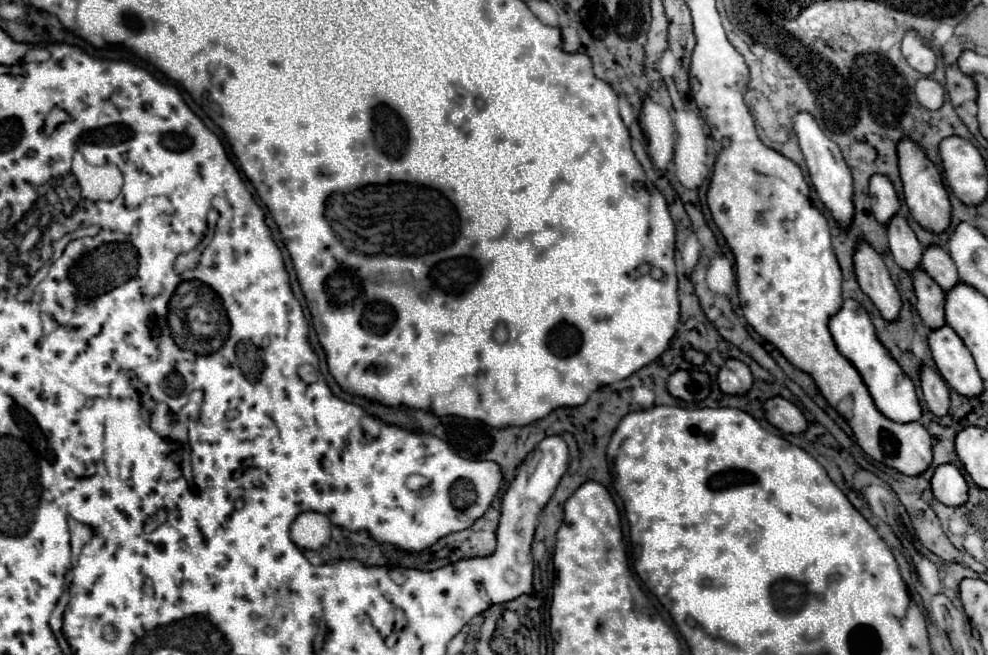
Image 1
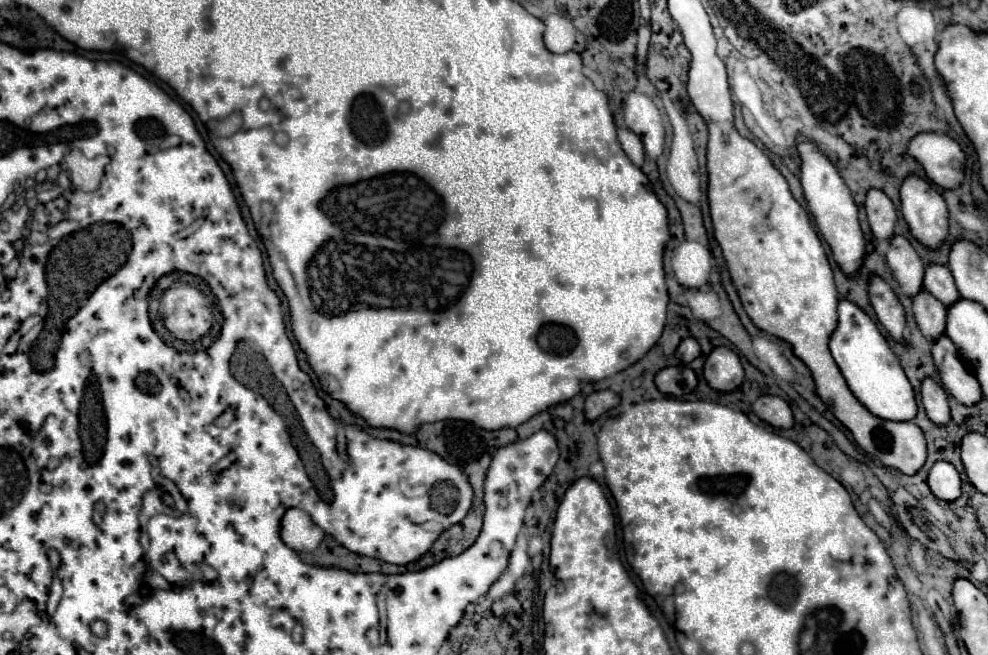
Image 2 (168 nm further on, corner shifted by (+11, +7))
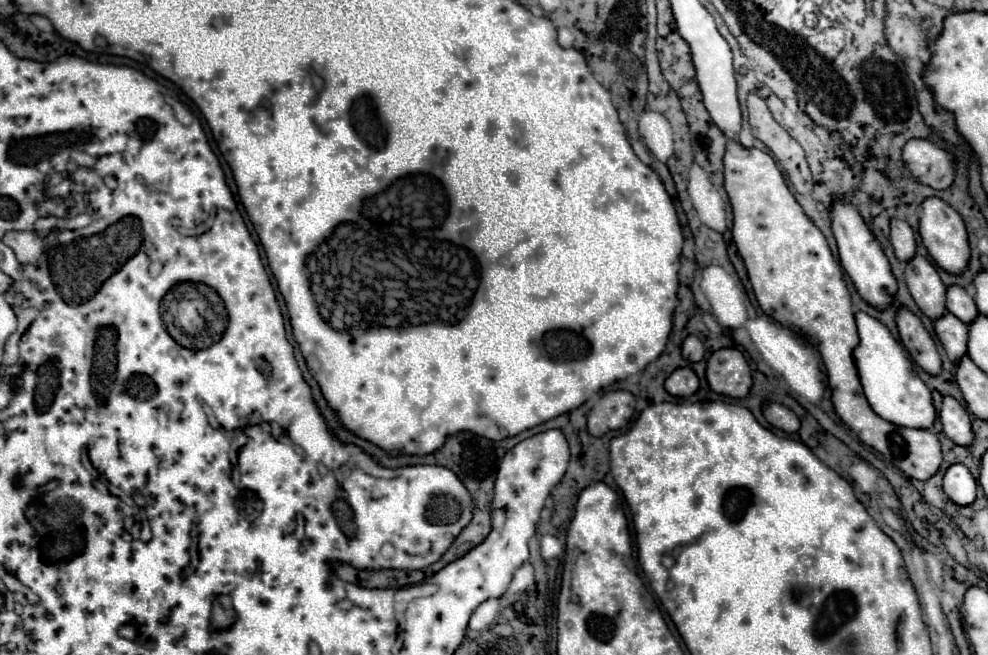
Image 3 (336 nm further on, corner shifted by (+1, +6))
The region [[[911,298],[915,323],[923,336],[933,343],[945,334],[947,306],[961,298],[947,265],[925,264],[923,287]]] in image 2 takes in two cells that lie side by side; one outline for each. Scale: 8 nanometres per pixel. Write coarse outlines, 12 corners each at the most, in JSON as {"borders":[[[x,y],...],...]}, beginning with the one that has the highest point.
{"borders":[[[925,264],[923,288],[945,306],[961,298],[947,265]],[[923,287],[911,298],[915,323],[933,343],[947,306]]]}

